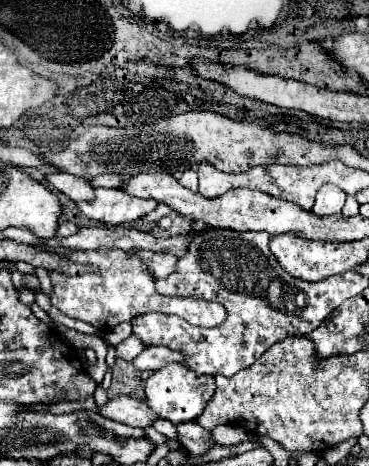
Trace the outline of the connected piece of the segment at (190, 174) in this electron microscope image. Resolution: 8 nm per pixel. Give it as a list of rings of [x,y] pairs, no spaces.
[[[186,169],[184,175],[180,177],[180,183],[190,191],[198,191],[198,175],[196,175],[196,171],[194,169]]]

